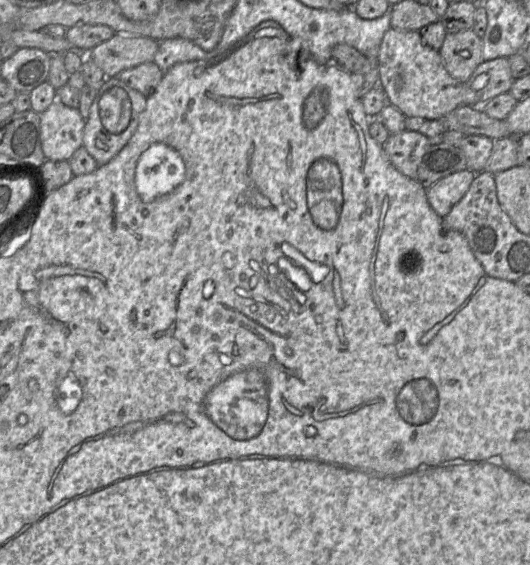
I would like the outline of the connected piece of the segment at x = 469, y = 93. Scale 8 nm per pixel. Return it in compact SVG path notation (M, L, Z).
M507 57L482 61L463 83L462 105L480 107L490 99L507 93L514 80Z

